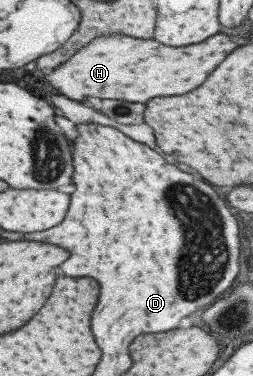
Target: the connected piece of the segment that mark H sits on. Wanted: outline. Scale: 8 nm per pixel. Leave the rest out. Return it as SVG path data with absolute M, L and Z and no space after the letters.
M110 34L94 38L64 64L45 75L41 74L40 81L45 81L70 100L100 98L144 102L154 96L174 96L196 88L224 60L224 56L232 52L232 48L236 48L236 44L224 34L216 34L200 44L190 44L184 48L168 48L156 40Z

